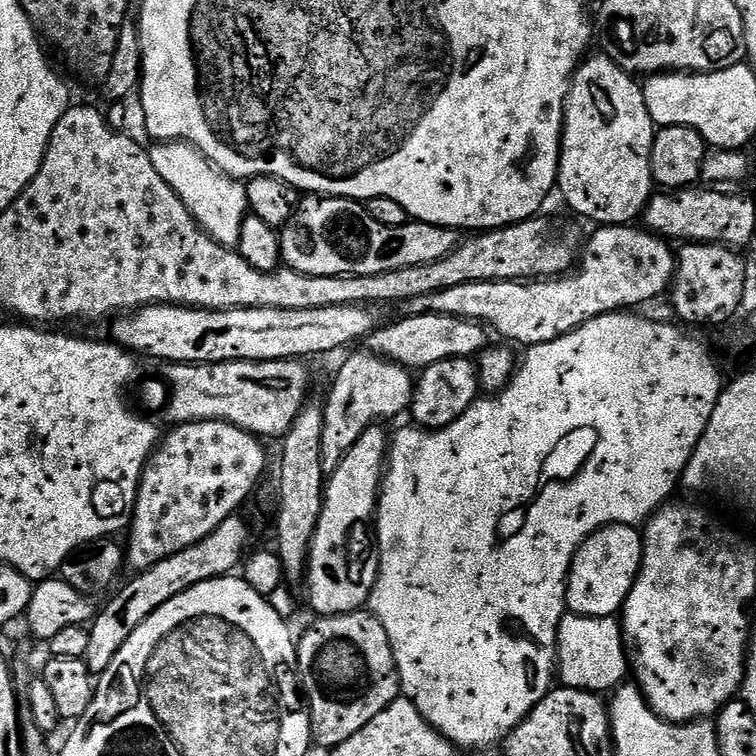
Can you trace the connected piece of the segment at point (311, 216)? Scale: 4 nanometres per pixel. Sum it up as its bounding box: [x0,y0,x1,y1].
[279,194,462,276]

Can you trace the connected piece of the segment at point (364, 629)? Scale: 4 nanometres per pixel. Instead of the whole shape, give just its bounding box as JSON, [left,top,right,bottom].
[296,610,402,750]

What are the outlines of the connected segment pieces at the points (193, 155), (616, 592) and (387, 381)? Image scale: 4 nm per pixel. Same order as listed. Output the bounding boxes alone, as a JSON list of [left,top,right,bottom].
[[151,142,249,248],[566,524,644,618],[322,350,414,474]]

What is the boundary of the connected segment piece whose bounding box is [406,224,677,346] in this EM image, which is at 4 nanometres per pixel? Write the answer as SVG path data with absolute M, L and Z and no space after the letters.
M626 224L600 226L595 231L589 240L587 237L576 267L563 276L531 280L479 280L450 286L446 290L407 301L407 315L433 312L463 320L477 320L495 335L497 332L504 339L501 341L531 346L557 340L559 336L565 336L608 312L639 309L636 308L639 304L656 300L671 289L676 274L677 253L665 237L643 226Z

